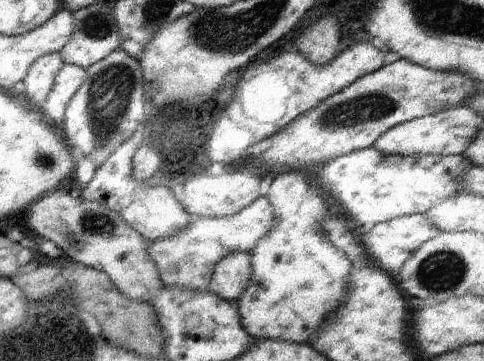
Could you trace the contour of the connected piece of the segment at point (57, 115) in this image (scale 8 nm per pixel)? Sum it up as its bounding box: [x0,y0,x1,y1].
[41,65,87,128]

